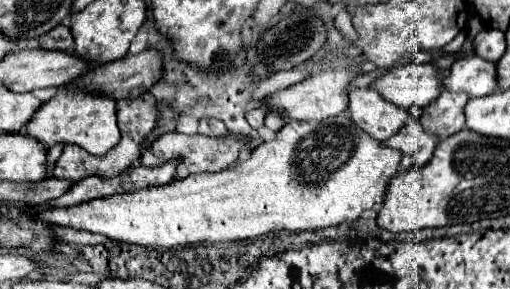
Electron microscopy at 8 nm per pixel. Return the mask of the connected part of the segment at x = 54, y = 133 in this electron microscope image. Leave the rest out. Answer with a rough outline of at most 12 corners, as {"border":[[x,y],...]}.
{"border":[[59,89],[25,127],[45,149],[105,155],[121,135],[115,101]]}

